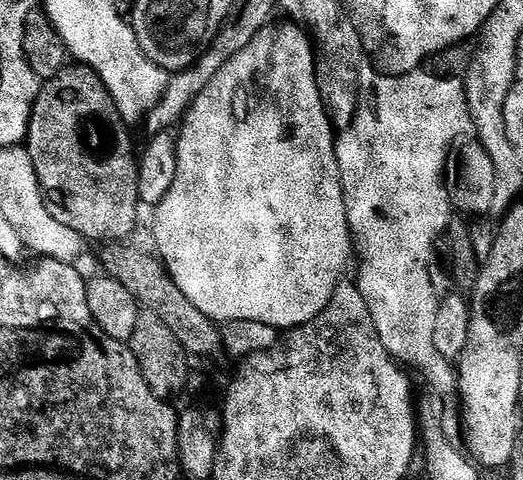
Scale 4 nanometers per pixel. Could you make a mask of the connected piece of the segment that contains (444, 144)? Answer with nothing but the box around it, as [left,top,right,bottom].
[340,70,473,447]

